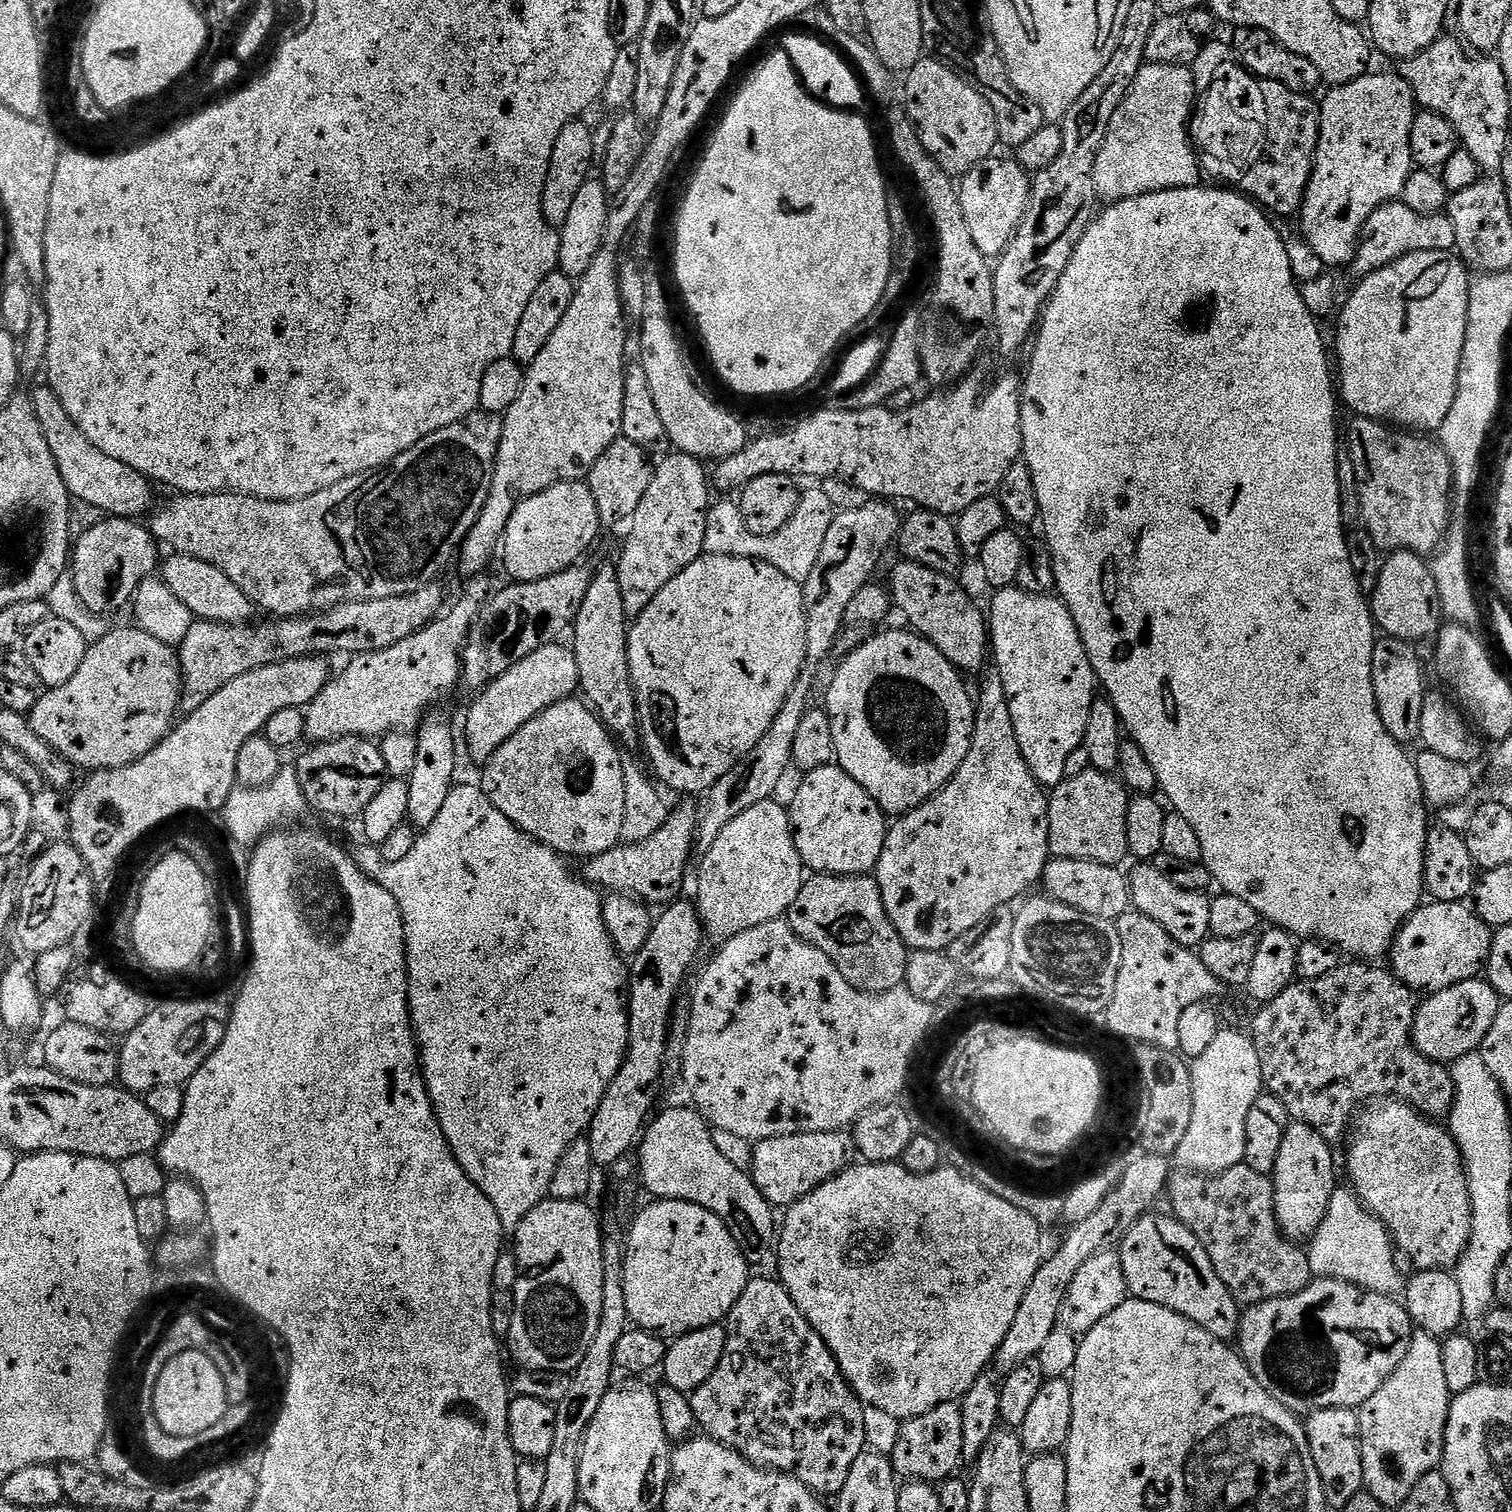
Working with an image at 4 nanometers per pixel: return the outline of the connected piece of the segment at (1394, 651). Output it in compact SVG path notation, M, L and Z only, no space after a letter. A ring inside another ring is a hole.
M1380 638L1372 651L1372 681L1378 714L1382 718L1384 729L1401 742L1412 739L1415 741L1419 737L1418 721L1426 695L1424 676L1420 673L1420 660L1412 648L1415 647L1406 640Z

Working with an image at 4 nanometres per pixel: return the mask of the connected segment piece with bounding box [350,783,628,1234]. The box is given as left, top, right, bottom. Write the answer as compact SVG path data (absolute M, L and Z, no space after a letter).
M457 783L448 792L448 797L442 802L442 808L438 810L436 817L430 822L428 828L423 829L415 837L412 849L401 861L388 863L383 859L379 849L367 842L360 842L360 845L351 847L350 855L352 856L355 865L358 866L364 874L371 880L378 882L390 895L394 898L394 902L400 911L402 918L402 926L404 927L404 955L406 957L406 967L408 970L408 1015L410 1017L410 1027L414 1033L416 1047L418 1049L418 1063L421 1073L424 1078L424 1085L428 1091L428 1097L432 1103L432 1109L436 1115L436 1121L440 1124L442 1134L446 1138L446 1142L452 1148L454 1158L462 1166L462 1170L474 1182L474 1186L478 1186L478 1190L482 1190L482 1194L486 1194L486 1198L490 1198L490 1202L494 1206L494 1210L498 1214L498 1218L502 1222L505 1233L515 1233L516 1228L522 1222L522 1218L526 1218L526 1214L530 1214L530 1210L534 1210L534 1206L545 1199L548 1187L550 1186L550 1178L554 1174L554 1166L558 1166L558 1162L562 1158L562 1154L567 1150L575 1140L581 1139L585 1135L588 1124L595 1114L596 1108L599 1106L603 1096L606 1094L607 1088L611 1084L611 1080L619 1072L619 1068L624 1064L624 1056L627 1050L627 1030L628 1030L628 1009L626 1007L626 964L622 959L616 947L612 945L610 934L604 925L604 919L601 914L602 896L593 885L585 882L579 875L576 876L567 868L565 857L559 852L554 851L550 846L540 844L533 836L526 835L521 828L516 828L506 818L506 814L502 814L502 810L489 802L479 787L476 788L472 784Z

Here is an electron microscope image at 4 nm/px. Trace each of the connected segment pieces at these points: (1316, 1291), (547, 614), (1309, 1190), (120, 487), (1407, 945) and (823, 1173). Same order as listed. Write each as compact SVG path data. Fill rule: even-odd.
M1317 1277L1296 1295L1247 1305L1237 1326L1238 1350L1256 1381L1292 1412L1358 1408L1384 1384L1408 1348L1412 1334L1410 1316L1392 1298L1385 1293L1368 1292L1345 1280Z
M573 566L562 570L558 574L550 574L541 580L535 580L529 584L519 582L509 583L509 588L501 590L497 596L489 595L486 603L477 612L472 627L468 629L468 637L462 647L462 680L475 690L497 680L510 665L516 664L522 658L526 658L534 650L538 650L544 644L555 641L560 631L567 629L576 618L576 612L582 606L582 598L586 598L588 584L592 581L592 572L589 569Z
M1289 1123L1280 1137L1270 1169L1272 1213L1281 1232L1293 1242L1307 1241L1328 1208L1328 1199L1334 1190L1334 1184L1328 1181L1332 1176L1332 1156L1328 1148L1329 1141L1308 1124Z
M41 386L36 393L31 393L30 399L32 409L35 410L38 422L42 426L42 434L50 446L50 454L54 454L58 474L62 474L62 482L66 486L69 497L73 501L81 500L82 503L97 508L98 511L104 512L100 514L108 518L140 518L140 515L147 510L148 499L152 496L151 490L148 489L150 487L148 477L134 470L134 466L126 466L126 462L118 462L118 458L110 458L110 454L102 454L102 450L98 450L98 446L94 446L94 442L90 442L90 438L86 438L86 434L78 430L78 426L70 418L70 414L66 414L62 402L52 393L51 388Z
M1424 902L1401 924L1393 938L1390 968L1407 988L1421 988L1424 994L1441 992L1458 982L1473 979L1479 973L1476 971L1485 967L1491 942L1489 926L1467 903Z
M803 1132L793 1136L775 1136L757 1140L751 1145L752 1168L750 1175L754 1186L773 1206L787 1206L800 1200L823 1180L835 1176L845 1167L844 1160L850 1154L849 1145L835 1132ZM845 1142L845 1145L844 1145Z

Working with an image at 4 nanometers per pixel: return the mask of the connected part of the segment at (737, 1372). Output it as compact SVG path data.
M776 1278L749 1279L726 1317L722 1358L714 1374L691 1393L690 1403L697 1425L707 1435L734 1449L739 1456L745 1456L752 1464L784 1472L802 1481L817 1494L838 1494L850 1474L850 1466L854 1466L866 1448L861 1401L844 1381L831 1350L809 1326Z

